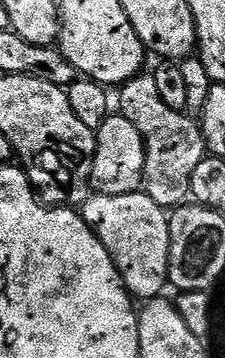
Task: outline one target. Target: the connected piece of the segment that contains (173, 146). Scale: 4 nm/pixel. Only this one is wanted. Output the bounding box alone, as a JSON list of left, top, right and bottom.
[118,75,208,210]

